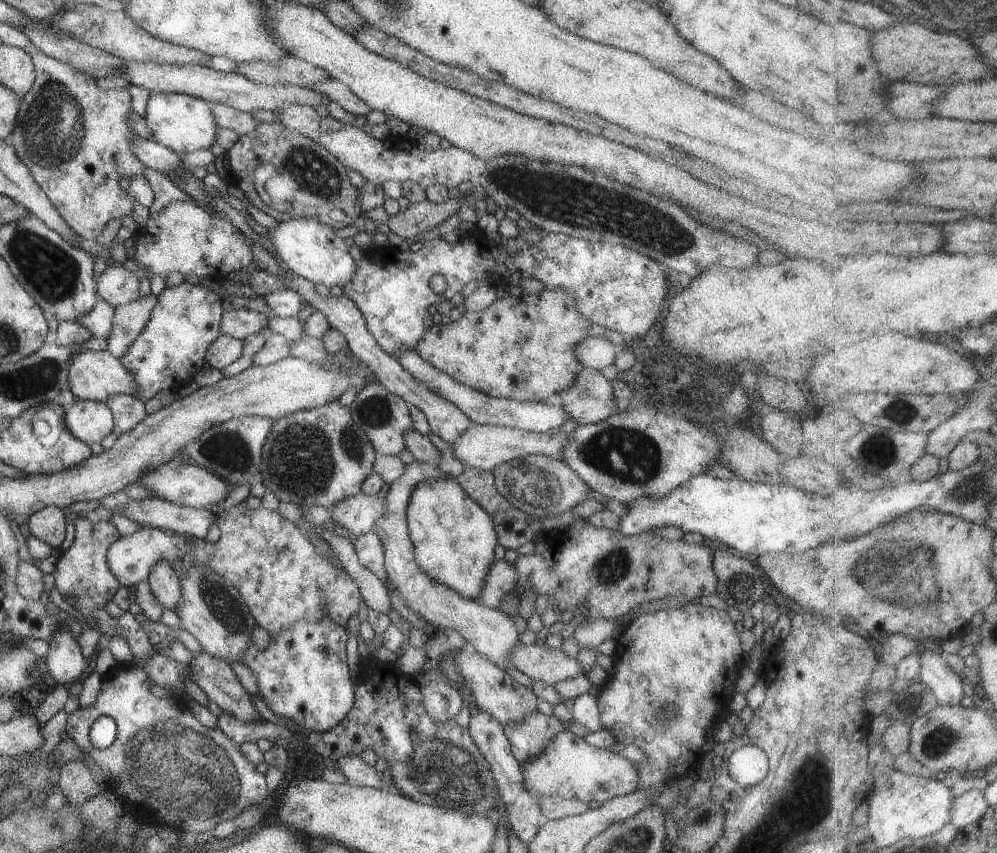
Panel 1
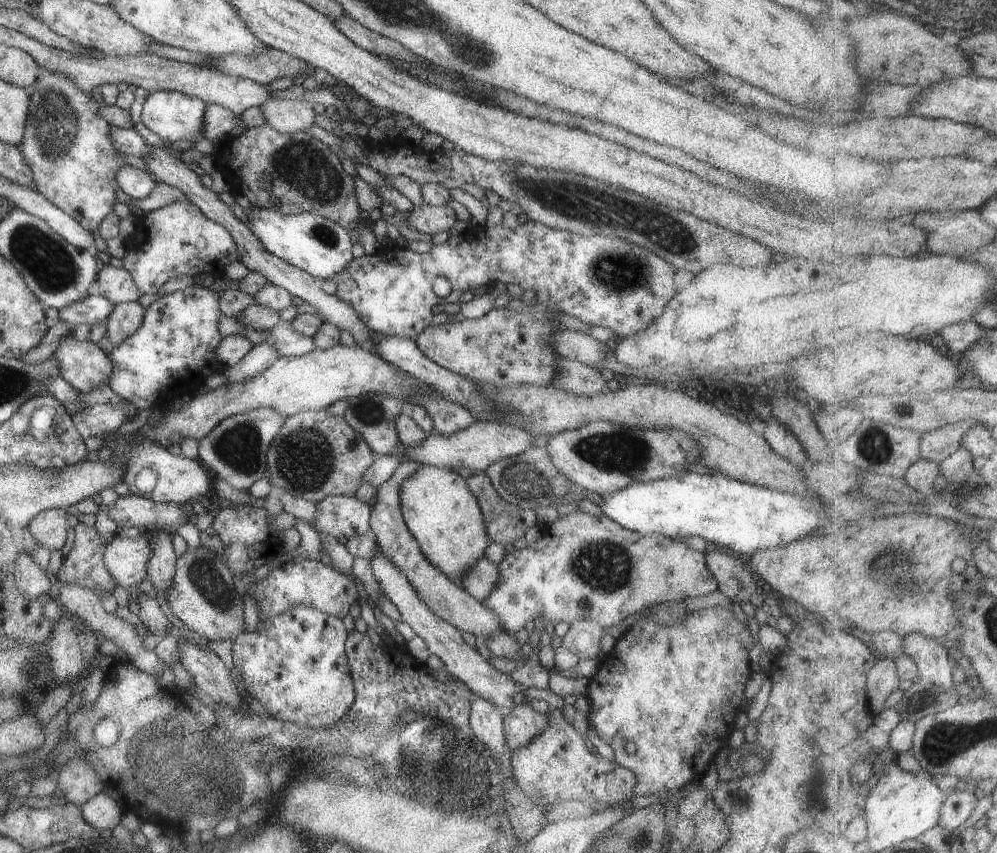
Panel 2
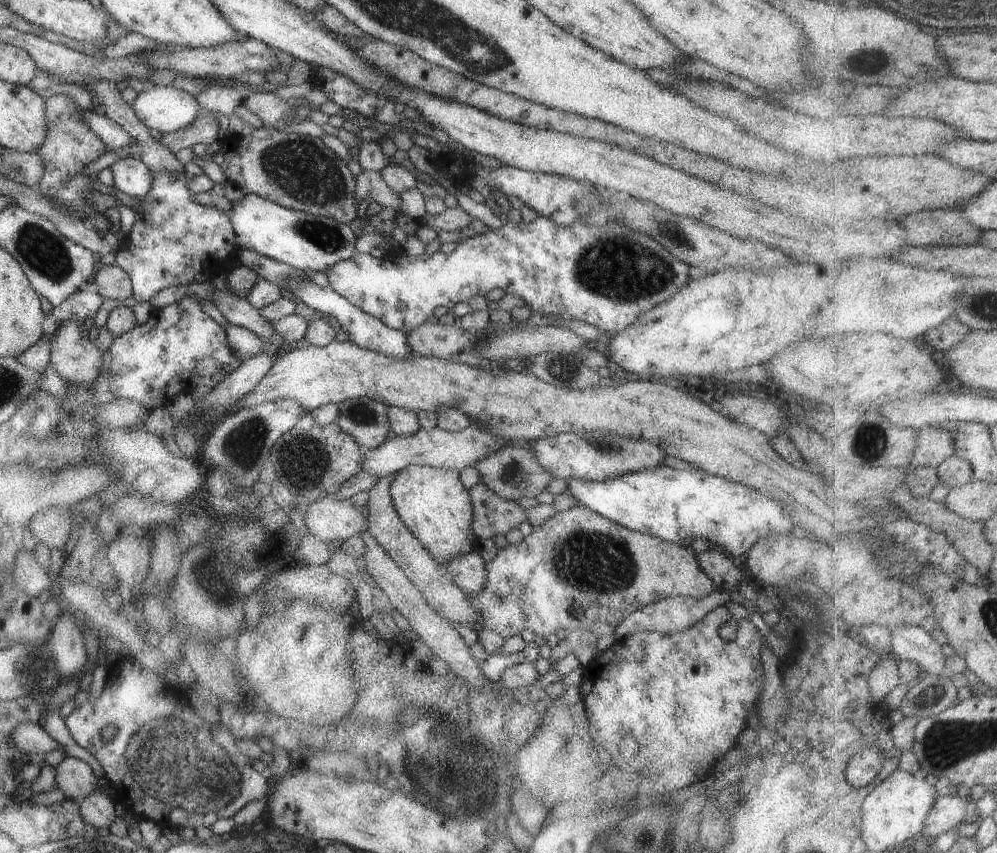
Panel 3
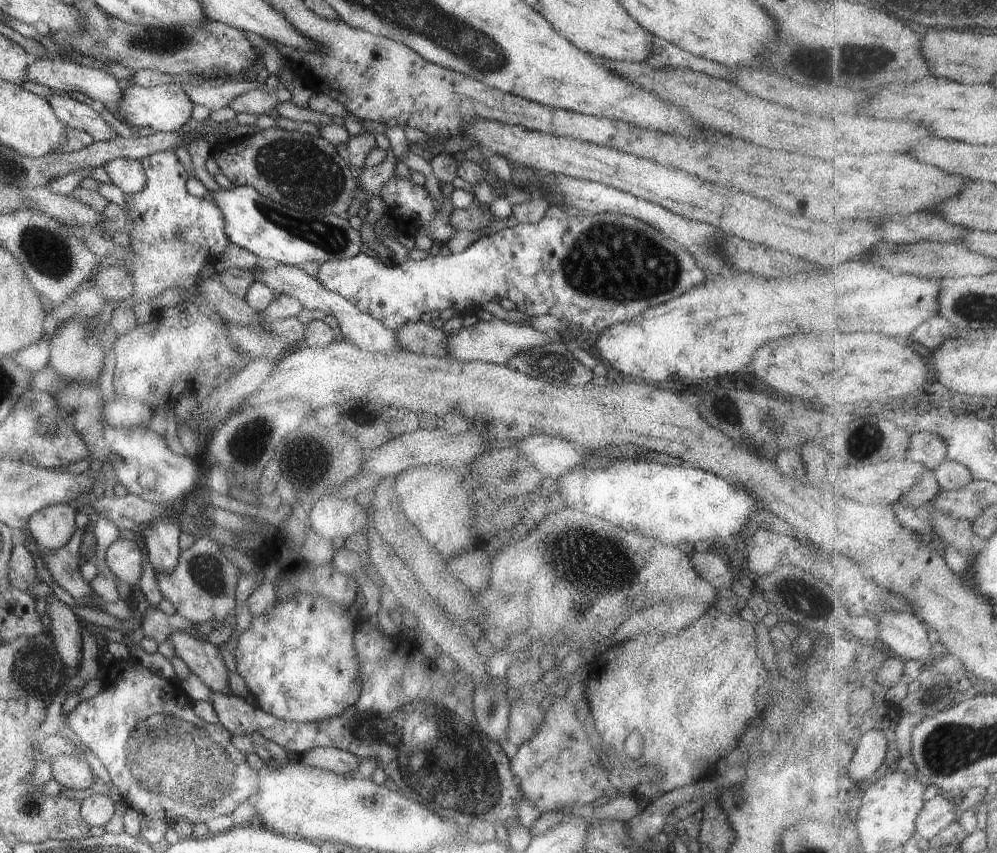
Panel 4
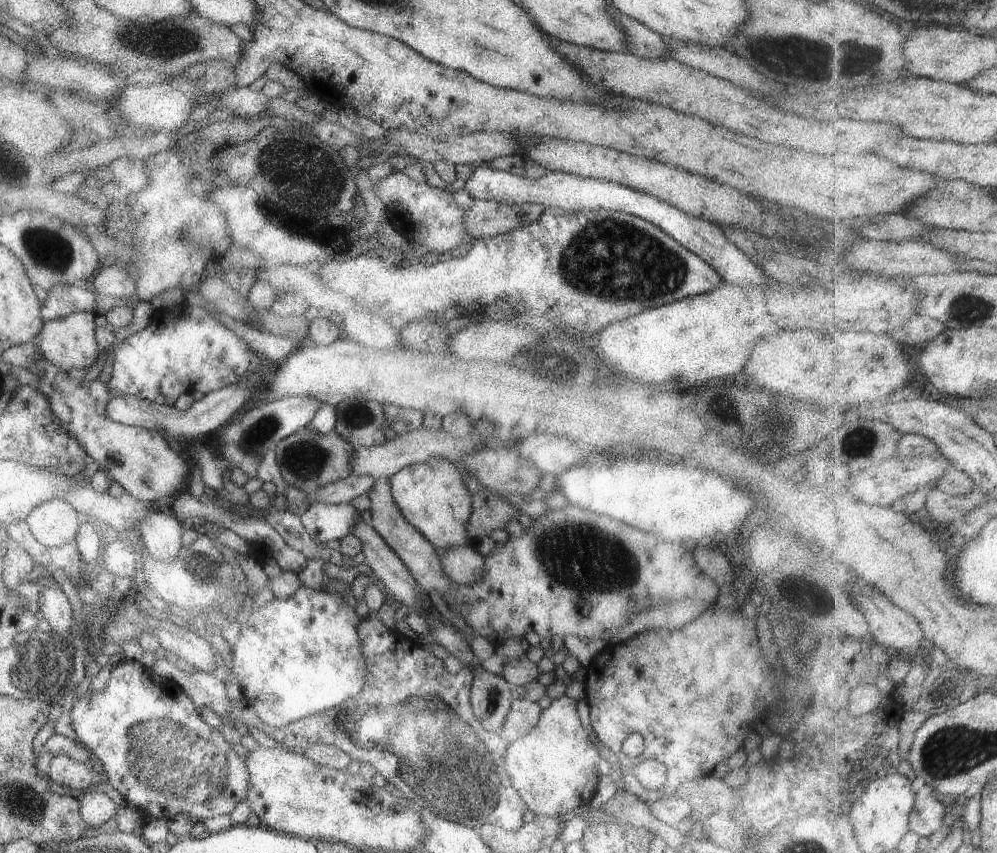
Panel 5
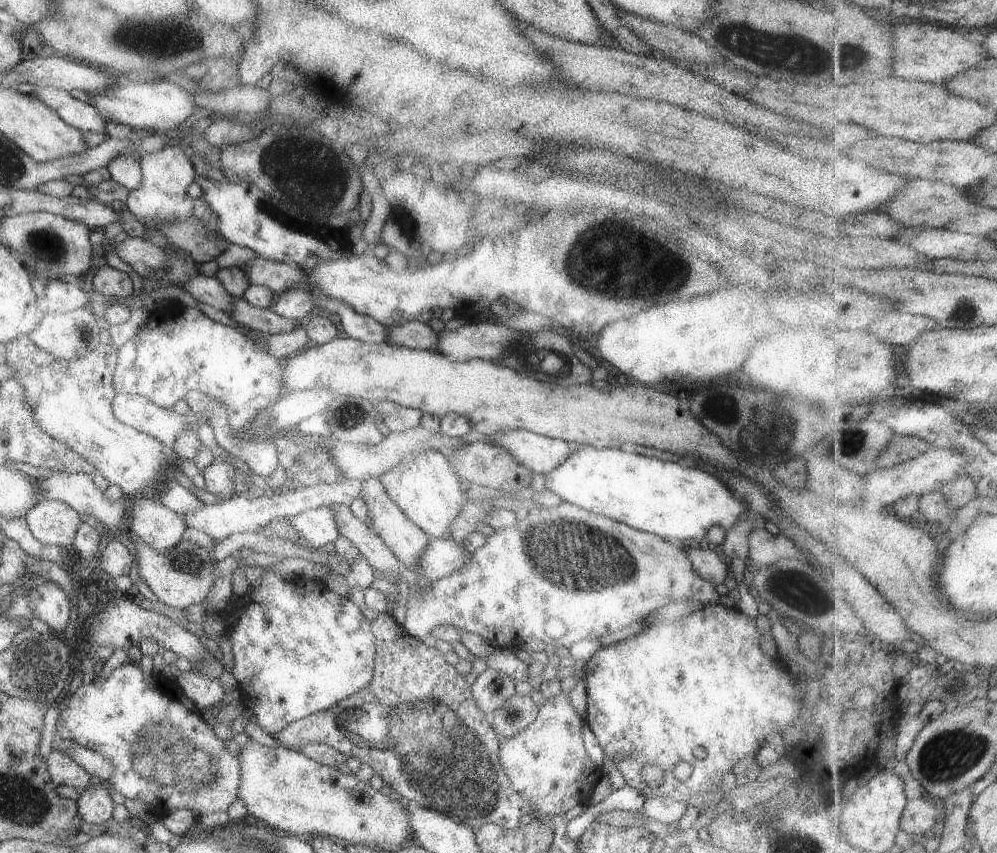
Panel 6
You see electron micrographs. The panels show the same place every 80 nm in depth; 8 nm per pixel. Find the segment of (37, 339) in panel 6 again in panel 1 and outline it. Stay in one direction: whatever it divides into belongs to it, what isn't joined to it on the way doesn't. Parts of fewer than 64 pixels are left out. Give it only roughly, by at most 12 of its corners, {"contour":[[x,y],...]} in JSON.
{"contour":[[75,348],[66,386],[74,398],[105,402],[136,391],[107,350]]}

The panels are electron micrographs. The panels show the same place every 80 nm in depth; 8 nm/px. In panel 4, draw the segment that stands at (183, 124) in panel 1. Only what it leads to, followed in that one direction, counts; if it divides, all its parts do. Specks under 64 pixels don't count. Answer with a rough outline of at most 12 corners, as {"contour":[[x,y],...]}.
{"contour":[[178,83],[122,86],[131,127],[173,132],[194,105]]}

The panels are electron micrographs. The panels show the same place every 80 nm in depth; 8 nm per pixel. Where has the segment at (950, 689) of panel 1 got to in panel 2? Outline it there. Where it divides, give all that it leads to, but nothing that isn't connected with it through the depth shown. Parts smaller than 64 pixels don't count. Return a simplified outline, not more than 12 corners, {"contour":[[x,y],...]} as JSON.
{"contour":[[926,634],[902,636],[919,679],[949,691],[953,665],[947,649]]}

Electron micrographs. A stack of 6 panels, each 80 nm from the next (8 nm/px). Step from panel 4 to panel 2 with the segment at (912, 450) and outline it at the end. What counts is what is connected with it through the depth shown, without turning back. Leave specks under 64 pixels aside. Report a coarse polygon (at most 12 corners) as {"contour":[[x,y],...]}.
{"contour":[[959,421],[924,433],[920,460],[940,465],[961,448],[965,431]]}

